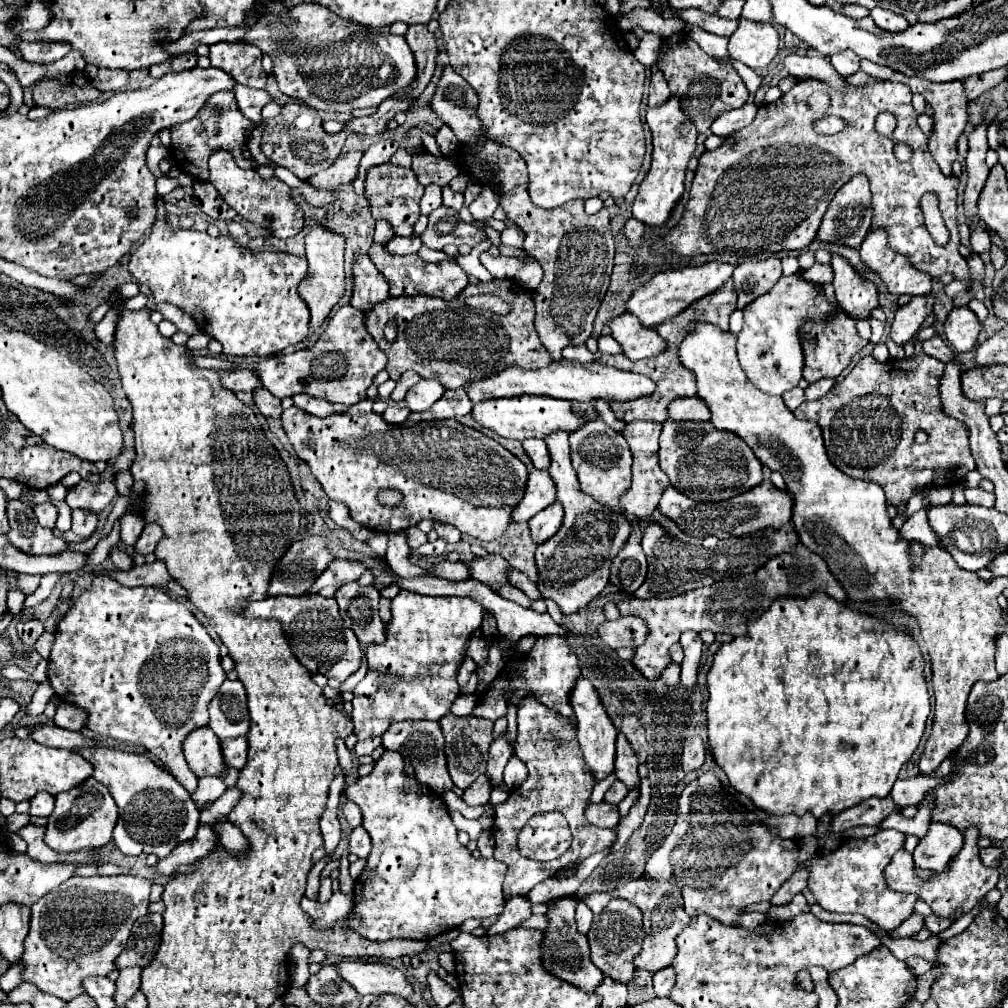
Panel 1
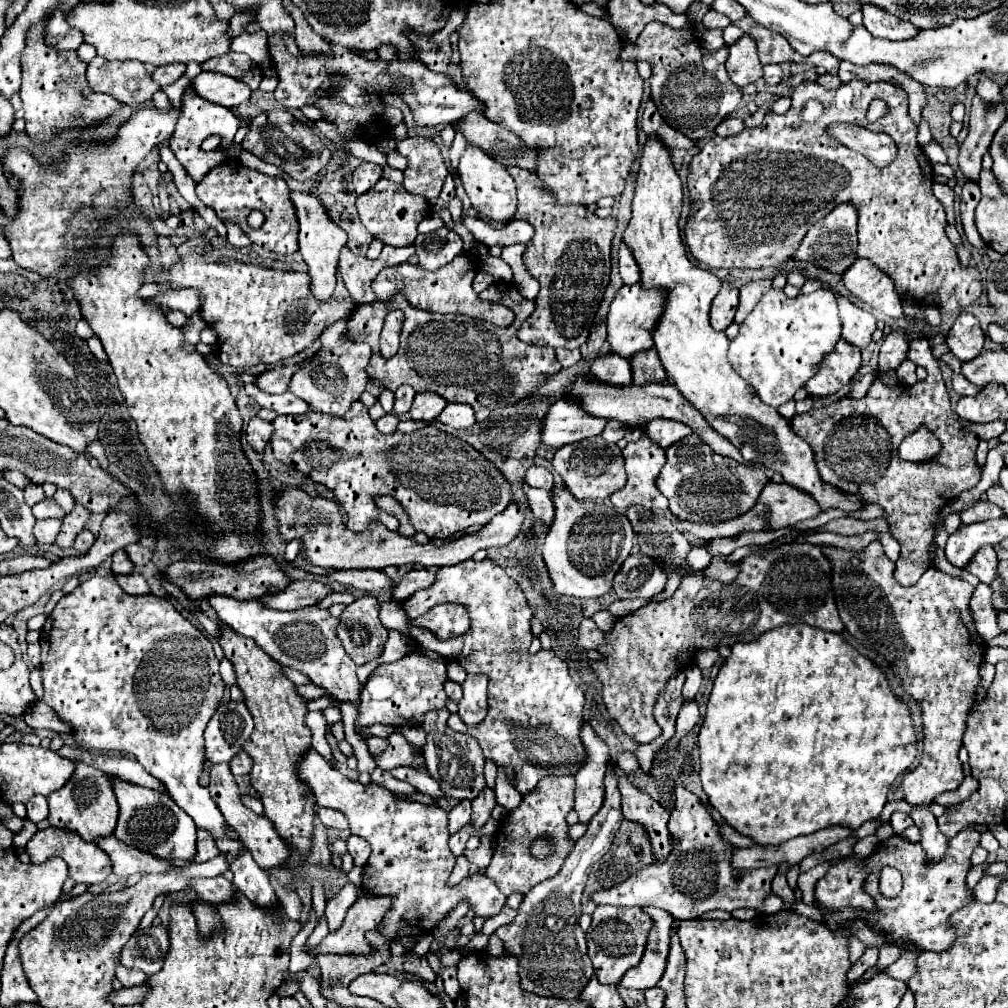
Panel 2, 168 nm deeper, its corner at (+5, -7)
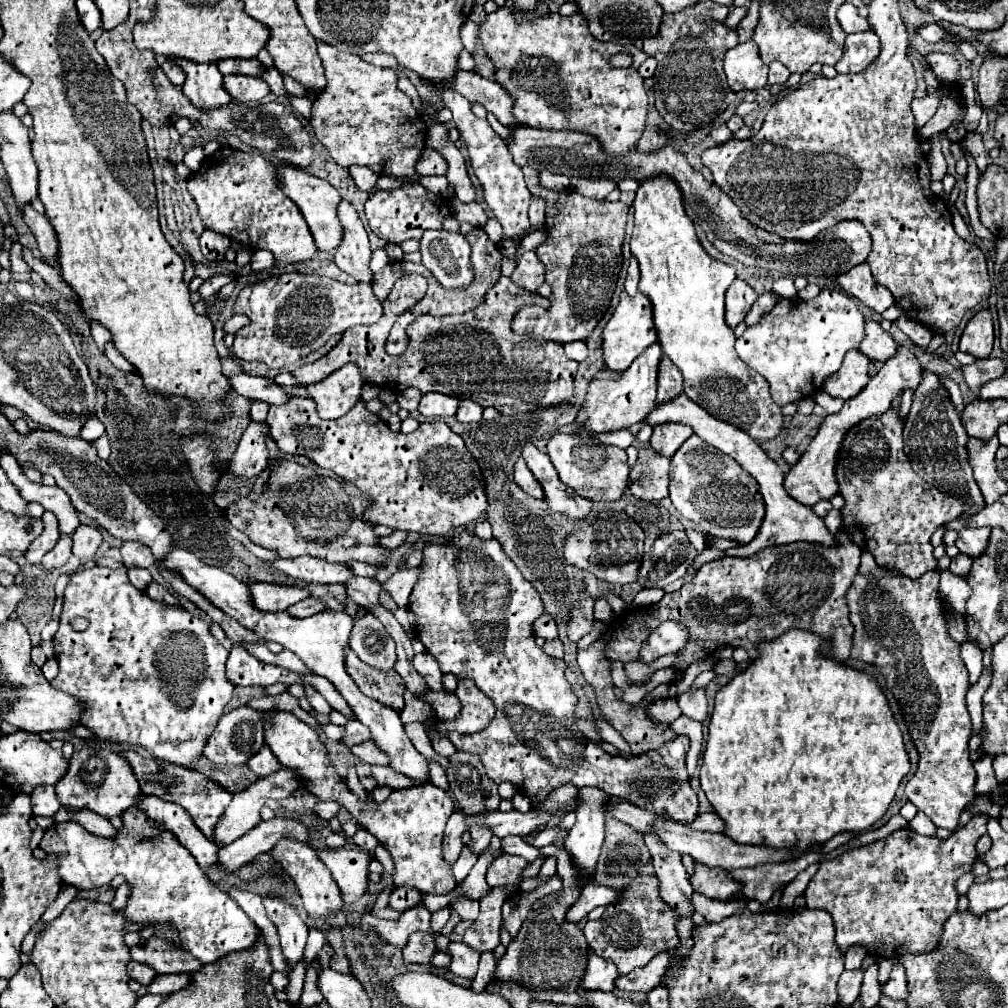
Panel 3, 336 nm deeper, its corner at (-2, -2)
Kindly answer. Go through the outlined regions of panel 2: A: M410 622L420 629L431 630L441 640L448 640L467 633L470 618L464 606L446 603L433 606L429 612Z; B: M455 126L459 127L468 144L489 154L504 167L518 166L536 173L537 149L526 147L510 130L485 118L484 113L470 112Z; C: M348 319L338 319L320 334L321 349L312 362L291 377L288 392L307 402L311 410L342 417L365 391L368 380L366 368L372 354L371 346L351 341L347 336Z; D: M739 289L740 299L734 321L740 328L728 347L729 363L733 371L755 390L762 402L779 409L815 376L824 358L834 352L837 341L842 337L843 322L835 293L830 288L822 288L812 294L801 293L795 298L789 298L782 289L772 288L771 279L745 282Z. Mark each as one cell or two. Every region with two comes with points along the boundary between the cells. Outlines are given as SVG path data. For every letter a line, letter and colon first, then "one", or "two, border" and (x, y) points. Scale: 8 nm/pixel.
A: one
B: one
C: one
D: two, border (771, 286), (754, 306), (739, 324)

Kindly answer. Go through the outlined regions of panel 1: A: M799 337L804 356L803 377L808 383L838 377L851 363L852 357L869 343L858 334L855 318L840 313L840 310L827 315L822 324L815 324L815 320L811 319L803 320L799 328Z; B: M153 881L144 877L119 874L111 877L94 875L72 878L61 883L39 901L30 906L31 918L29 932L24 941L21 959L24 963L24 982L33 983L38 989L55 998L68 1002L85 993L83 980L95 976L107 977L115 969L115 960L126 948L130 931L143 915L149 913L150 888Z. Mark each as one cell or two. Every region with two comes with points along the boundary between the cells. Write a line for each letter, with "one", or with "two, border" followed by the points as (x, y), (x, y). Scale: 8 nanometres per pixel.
A: one
B: one

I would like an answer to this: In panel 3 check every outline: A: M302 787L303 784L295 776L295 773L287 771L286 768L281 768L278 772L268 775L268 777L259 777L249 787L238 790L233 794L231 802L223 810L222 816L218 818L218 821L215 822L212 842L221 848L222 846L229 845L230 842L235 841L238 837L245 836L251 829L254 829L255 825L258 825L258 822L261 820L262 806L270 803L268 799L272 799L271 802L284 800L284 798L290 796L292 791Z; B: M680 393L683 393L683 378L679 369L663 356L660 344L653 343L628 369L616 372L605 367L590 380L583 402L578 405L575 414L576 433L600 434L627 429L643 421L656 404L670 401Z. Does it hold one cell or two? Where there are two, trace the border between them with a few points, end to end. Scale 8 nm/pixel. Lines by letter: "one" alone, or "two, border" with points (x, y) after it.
A: one
B: two, border (663, 356), (657, 366), (655, 398), (657, 403)

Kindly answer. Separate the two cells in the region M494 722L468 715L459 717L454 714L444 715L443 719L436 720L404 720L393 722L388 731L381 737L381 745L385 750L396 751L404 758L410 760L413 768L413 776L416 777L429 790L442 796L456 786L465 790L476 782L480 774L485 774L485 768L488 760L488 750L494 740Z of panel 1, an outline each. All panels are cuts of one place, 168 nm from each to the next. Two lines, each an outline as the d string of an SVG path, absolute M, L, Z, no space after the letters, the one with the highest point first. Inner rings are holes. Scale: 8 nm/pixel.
M448 714L444 715L443 719L439 719L439 722L444 733L448 772L454 785L465 790L476 782L480 774L485 774L488 750L492 740L495 739L494 722L472 714L466 717Z
M404 720L393 722L388 731L381 737L381 745L385 750L396 751L410 760L413 776L429 790L442 796L454 787L448 772L447 756L445 754L444 733L439 720Z

